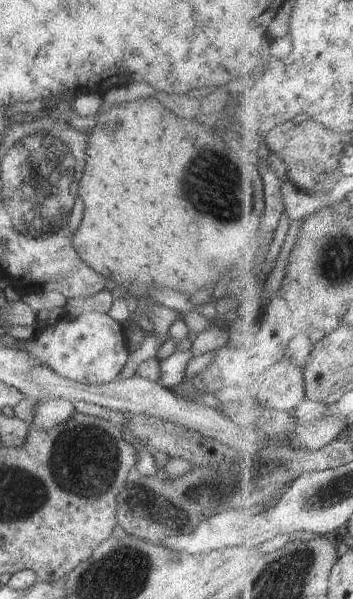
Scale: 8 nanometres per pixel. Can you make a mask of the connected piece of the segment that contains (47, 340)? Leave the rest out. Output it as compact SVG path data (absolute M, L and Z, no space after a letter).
M97 311L82 312L73 320L62 317L52 327L36 330L33 337L24 340L21 349L57 376L88 385L105 384L121 377L130 352L121 323Z

